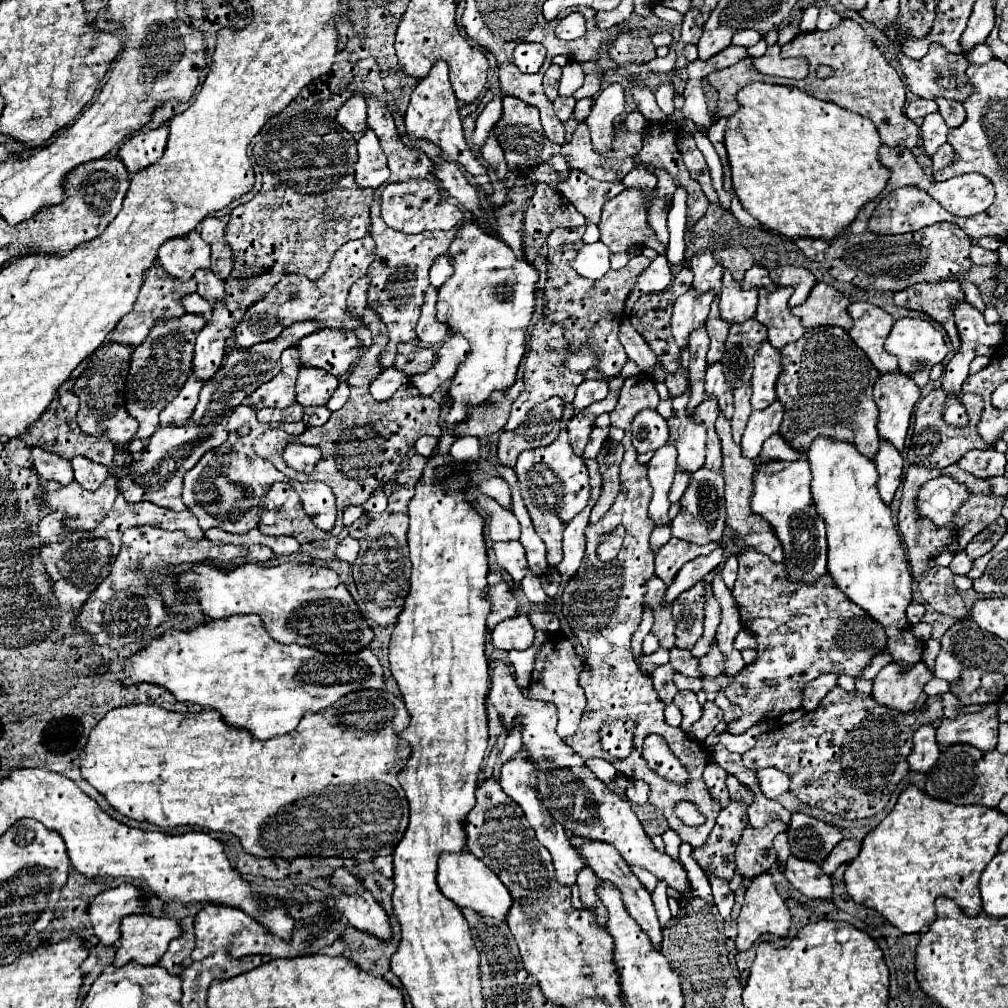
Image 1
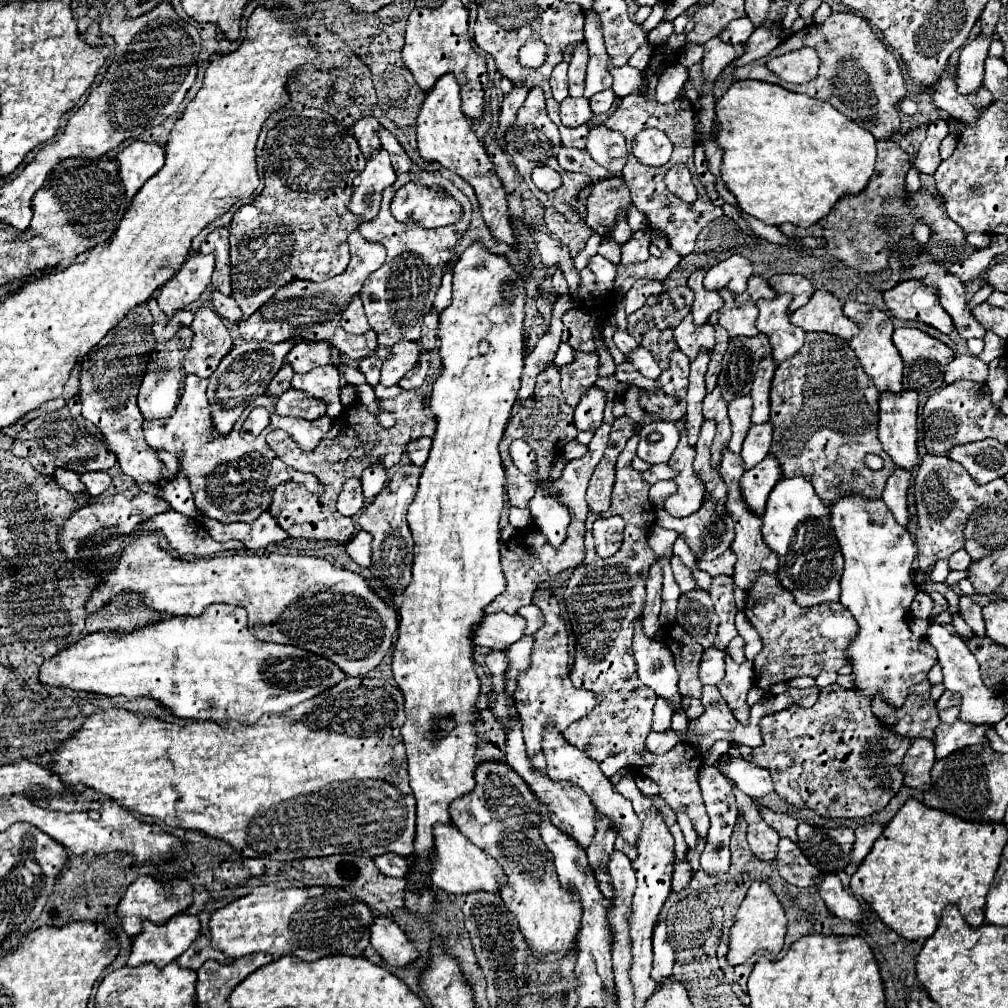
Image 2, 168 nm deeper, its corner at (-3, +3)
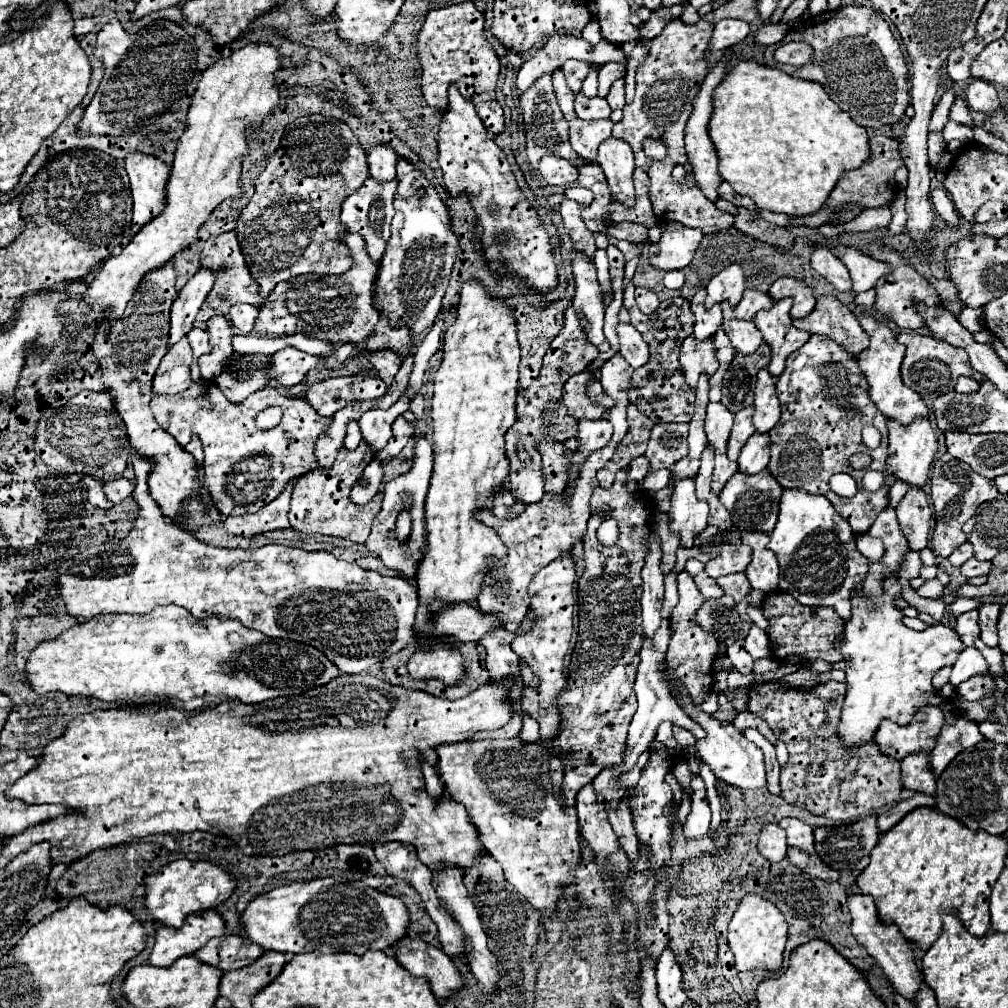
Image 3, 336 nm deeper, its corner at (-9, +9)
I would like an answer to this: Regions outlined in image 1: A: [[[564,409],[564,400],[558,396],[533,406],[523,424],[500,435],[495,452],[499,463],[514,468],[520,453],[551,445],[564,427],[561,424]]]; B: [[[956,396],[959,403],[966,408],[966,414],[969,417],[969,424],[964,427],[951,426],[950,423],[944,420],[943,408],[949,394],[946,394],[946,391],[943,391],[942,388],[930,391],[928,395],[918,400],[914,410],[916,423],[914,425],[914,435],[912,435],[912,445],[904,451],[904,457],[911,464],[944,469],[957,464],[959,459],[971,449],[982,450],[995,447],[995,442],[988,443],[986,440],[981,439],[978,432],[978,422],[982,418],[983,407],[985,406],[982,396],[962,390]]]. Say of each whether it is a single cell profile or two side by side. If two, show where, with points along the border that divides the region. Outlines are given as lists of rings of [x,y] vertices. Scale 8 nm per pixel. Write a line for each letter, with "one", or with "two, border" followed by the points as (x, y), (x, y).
A: one
B: one

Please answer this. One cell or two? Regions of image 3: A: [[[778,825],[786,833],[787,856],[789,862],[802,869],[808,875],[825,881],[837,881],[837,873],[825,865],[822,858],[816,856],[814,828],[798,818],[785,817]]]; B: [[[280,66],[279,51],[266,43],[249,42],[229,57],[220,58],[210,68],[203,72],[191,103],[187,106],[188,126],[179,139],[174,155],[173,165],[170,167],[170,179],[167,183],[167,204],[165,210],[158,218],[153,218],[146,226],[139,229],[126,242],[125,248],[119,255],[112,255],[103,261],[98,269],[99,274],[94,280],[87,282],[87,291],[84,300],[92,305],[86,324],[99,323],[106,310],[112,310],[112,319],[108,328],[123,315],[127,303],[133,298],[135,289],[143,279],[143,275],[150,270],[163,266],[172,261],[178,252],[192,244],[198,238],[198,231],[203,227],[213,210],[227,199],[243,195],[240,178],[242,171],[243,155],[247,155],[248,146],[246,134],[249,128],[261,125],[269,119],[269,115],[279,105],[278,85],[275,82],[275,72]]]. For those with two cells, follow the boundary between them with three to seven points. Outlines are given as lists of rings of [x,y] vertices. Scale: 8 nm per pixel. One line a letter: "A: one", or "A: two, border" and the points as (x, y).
A: two, border (788, 847), (791, 846), (801, 852), (815, 855)
B: one

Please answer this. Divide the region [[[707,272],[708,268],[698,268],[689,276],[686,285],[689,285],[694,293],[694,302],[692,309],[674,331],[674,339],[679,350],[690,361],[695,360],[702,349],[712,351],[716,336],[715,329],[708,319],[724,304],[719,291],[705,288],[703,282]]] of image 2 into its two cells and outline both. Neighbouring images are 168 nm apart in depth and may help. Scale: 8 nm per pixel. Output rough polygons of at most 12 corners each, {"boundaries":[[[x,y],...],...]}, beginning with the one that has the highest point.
{"boundaries":[[[698,268],[686,285],[694,293],[690,309],[700,325],[723,307],[719,291],[705,288],[708,268]],[[689,311],[675,328],[679,350],[693,361],[702,349],[712,351],[715,329],[695,325]]]}

